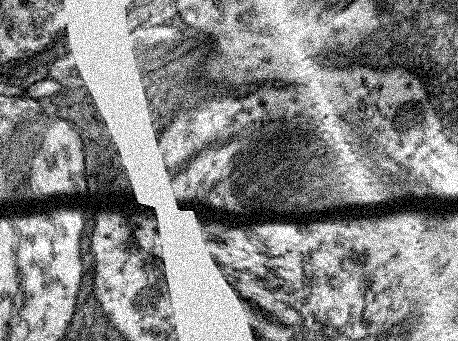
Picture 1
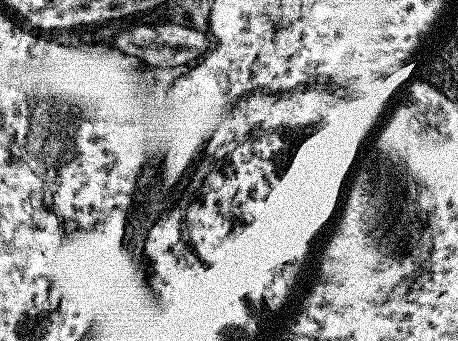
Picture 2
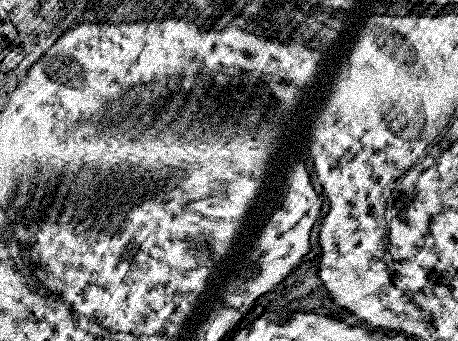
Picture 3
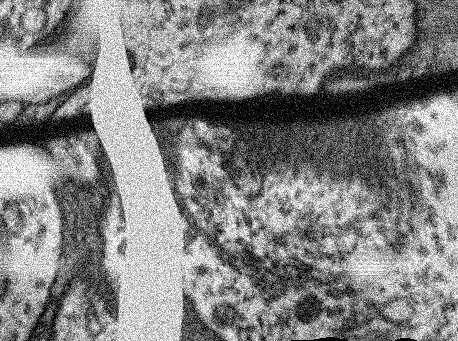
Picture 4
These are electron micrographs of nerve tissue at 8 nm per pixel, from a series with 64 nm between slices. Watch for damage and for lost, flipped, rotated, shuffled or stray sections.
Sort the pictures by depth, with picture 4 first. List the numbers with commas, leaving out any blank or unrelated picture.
4, 2, 1, 3

